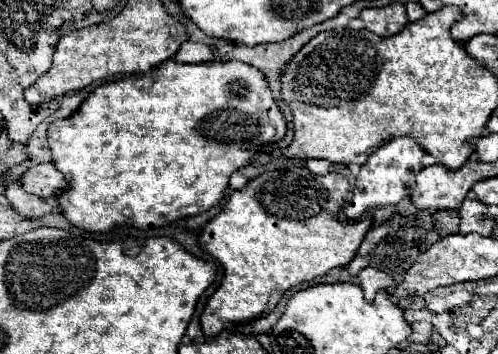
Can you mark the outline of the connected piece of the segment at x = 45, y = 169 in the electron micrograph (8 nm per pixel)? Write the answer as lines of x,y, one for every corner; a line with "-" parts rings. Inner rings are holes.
52,162
38,164
30,168
22,178
20,186
24,186
26,192
38,196
38,198
52,198
56,196
62,188
66,188
64,176
54,168

